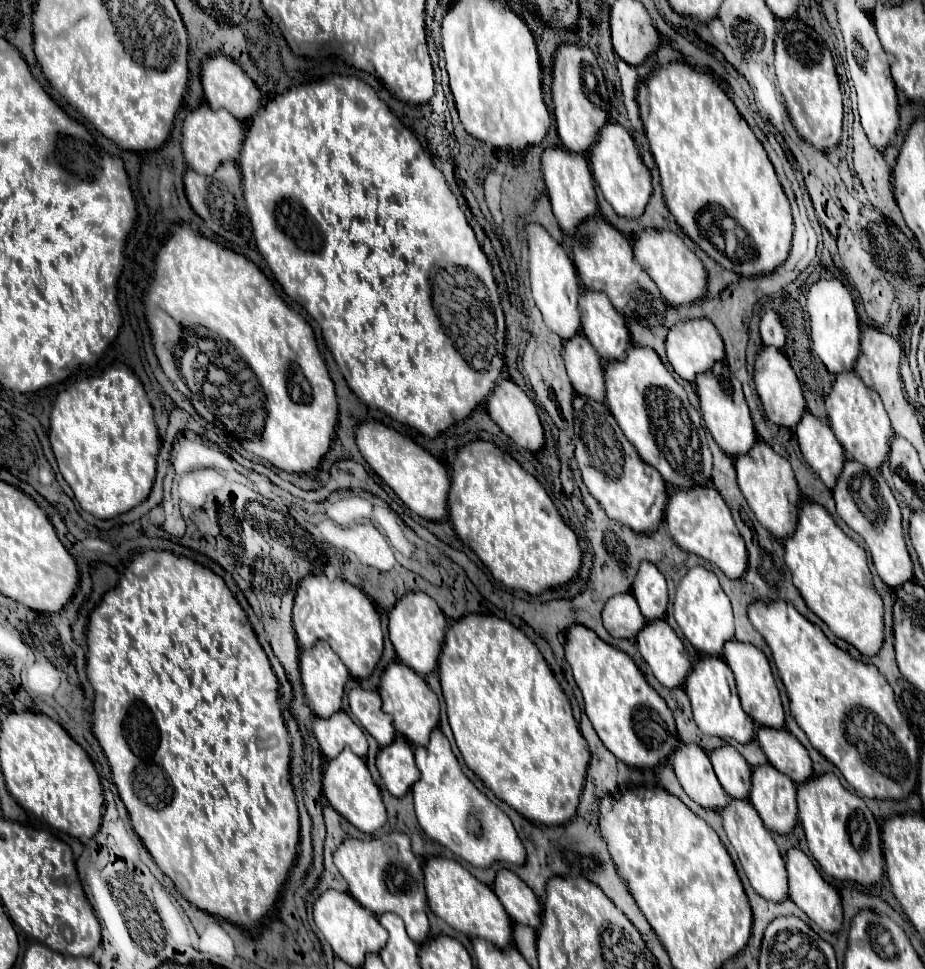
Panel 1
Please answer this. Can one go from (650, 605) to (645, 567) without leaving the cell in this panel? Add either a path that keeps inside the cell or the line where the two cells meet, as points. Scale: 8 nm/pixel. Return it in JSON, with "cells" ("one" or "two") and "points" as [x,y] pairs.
{"cells":"one","points":[[645,596]]}

